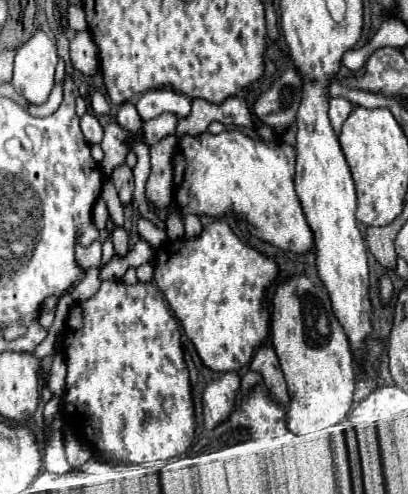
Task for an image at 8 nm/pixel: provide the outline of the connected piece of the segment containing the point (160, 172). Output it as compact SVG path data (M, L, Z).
M166 135L156 145L150 145L152 169L146 183L146 199L156 207L168 207L174 183L172 183L172 157L176 151L178 139L174 135Z

